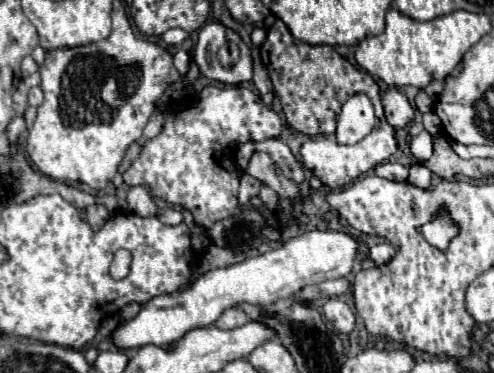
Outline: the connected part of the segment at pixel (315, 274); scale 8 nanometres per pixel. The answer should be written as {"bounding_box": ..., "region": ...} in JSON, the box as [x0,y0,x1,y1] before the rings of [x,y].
{"bounding_box":[112,230,360,348],"region":[[[332,230],[304,232],[282,243],[274,241],[274,249],[226,268],[210,270],[192,282],[188,290],[152,298],[142,306],[136,318],[122,322],[114,330],[112,340],[118,348],[140,348],[146,344],[170,348],[172,342],[176,342],[188,330],[214,324],[226,308],[238,306],[240,302],[266,306],[280,298],[294,296],[308,284],[320,284],[324,280],[348,276],[358,256],[358,248],[360,244],[352,234]]]}

